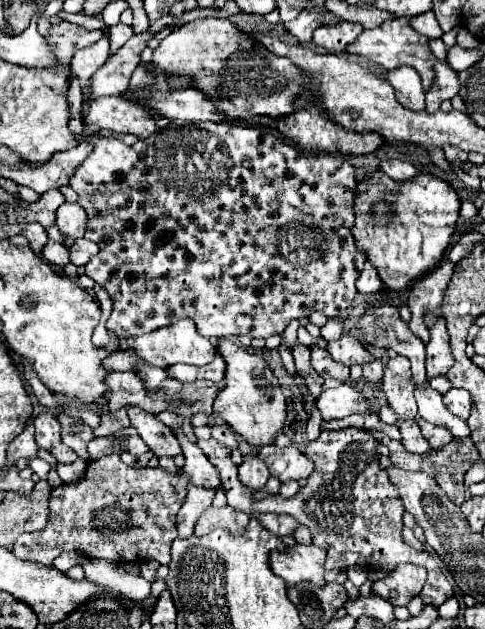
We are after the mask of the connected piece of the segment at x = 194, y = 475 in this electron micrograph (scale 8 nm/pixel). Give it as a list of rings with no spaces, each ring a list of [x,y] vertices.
[[[173,428],[173,434],[177,436],[181,448],[183,448],[183,456],[185,456],[185,466],[181,468],[185,474],[189,474],[191,484],[193,486],[205,486],[205,488],[221,488],[221,480],[217,470],[213,468],[213,464],[207,460],[207,456],[203,454],[203,450],[191,442],[179,428]]]

